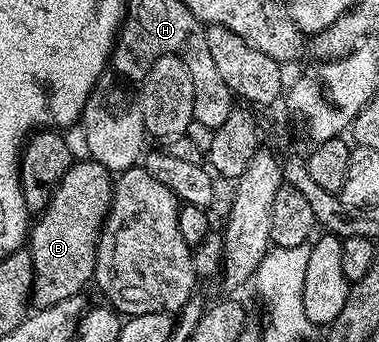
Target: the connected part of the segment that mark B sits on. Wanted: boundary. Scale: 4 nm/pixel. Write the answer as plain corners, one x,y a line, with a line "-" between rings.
92,158
76,160
56,187
51,201
32,222
27,249
33,262
31,303
34,308
59,305
59,301
67,301
67,297
82,294
88,283
90,286
98,237
113,200
114,182
112,172

